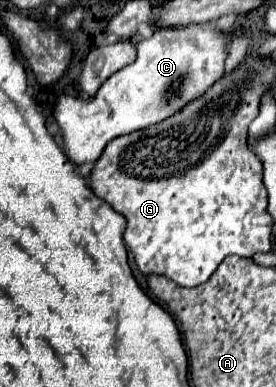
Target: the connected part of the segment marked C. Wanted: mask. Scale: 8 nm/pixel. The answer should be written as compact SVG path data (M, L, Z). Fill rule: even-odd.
M215 25L159 27L149 39L137 43L137 59L113 73L93 99L59 97L53 115L63 133L67 157L75 165L97 161L111 139L155 125L175 115L195 97L201 97L223 77L231 37L231 31Z

